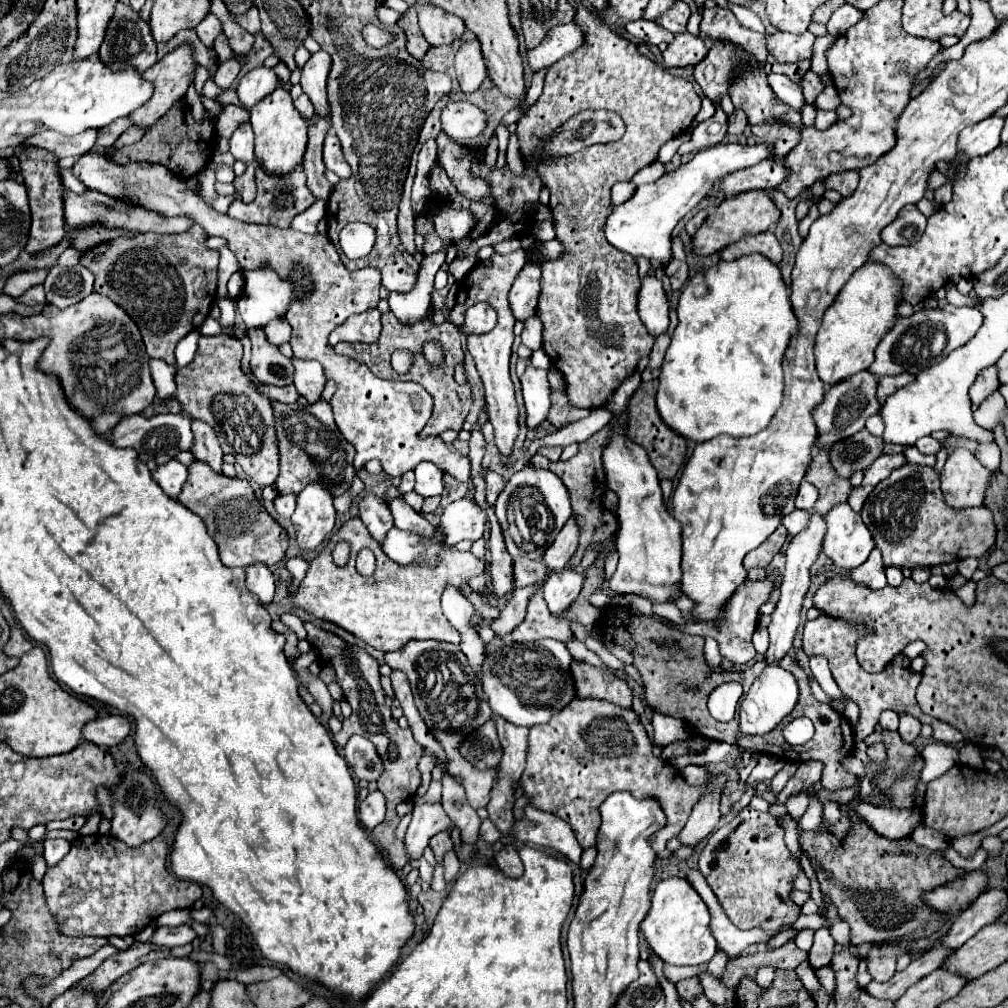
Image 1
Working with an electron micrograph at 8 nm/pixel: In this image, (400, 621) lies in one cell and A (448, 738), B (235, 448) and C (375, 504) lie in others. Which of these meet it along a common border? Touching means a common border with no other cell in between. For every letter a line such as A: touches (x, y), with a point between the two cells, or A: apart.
A: touches (421, 640)
B: apart
C: touches (368, 531)

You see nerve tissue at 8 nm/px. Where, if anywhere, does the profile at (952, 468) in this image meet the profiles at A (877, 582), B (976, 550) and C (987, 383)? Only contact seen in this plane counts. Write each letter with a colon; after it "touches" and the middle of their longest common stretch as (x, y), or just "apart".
A: apart
B: touches (949, 504)
C: apart

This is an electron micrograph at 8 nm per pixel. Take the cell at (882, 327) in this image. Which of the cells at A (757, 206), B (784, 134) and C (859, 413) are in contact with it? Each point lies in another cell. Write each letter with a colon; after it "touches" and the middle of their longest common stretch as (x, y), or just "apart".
A: apart
B: apart
C: touches (848, 377)

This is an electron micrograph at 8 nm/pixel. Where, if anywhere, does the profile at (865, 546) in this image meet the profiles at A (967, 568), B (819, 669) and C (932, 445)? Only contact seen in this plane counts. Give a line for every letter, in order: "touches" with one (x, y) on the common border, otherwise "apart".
A: apart
B: apart
C: apart

